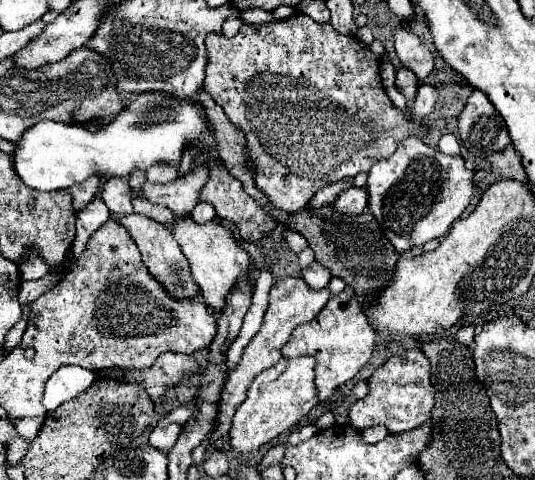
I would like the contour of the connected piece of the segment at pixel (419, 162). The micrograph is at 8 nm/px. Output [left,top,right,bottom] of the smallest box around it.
[366,136,476,254]

